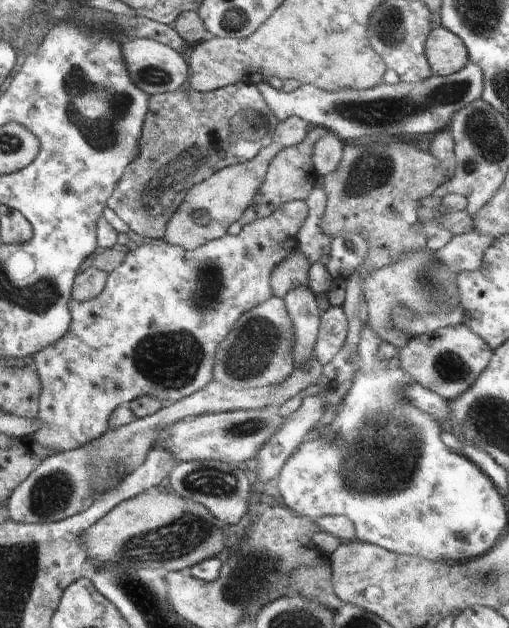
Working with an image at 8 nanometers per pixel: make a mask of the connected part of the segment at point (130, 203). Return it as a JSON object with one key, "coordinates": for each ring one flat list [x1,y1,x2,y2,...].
{"coordinates":[[236,82,231,86,207,92,193,92,185,85,174,92,150,95,148,114,144,118,142,136,138,142,138,158,126,166,112,196,106,200,106,207,110,208,130,231,151,239,164,239,166,224,181,206,186,192,218,170,247,162,257,156,262,148,272,142,278,122,254,84]]}

